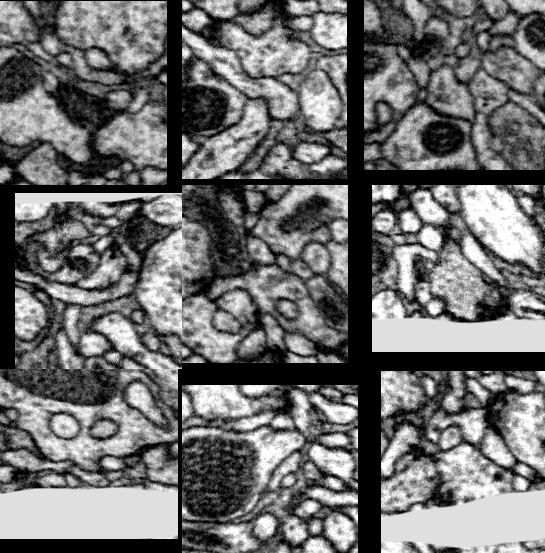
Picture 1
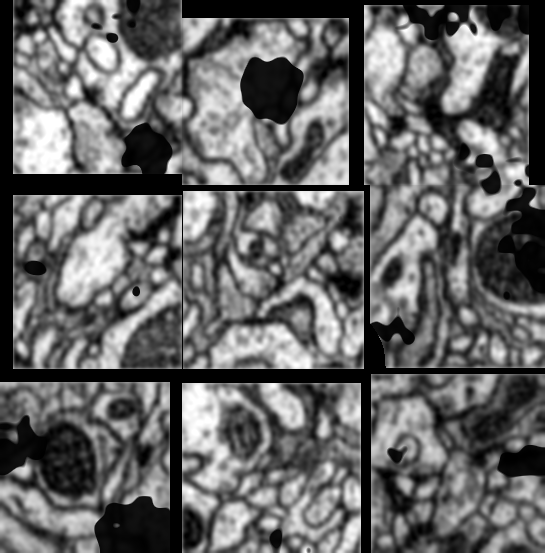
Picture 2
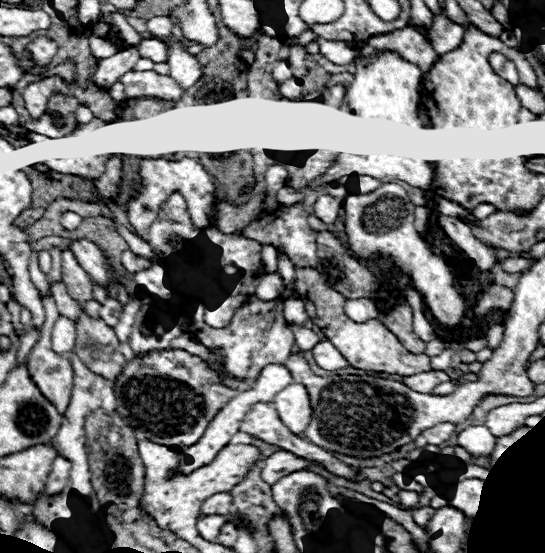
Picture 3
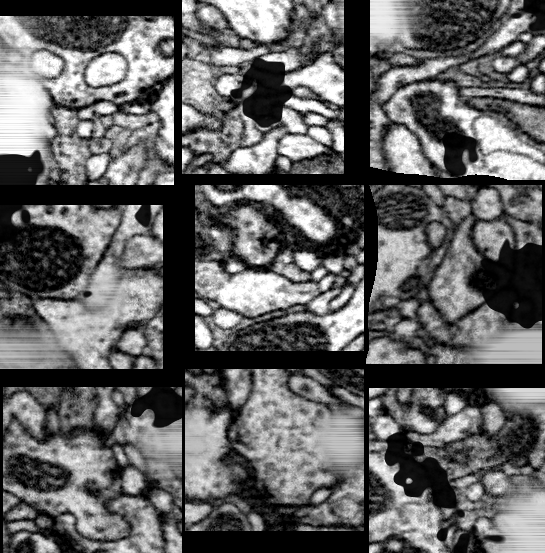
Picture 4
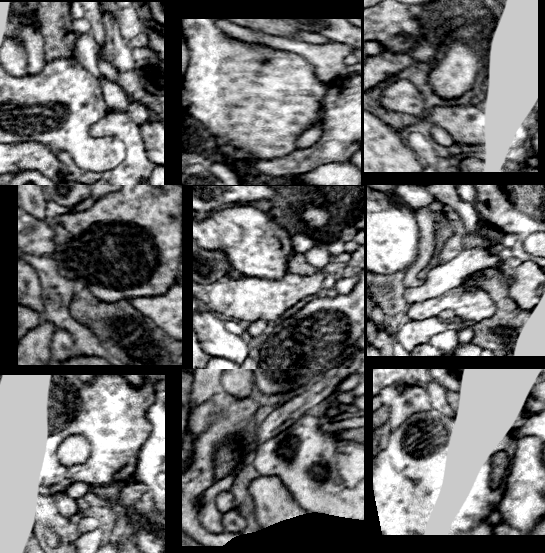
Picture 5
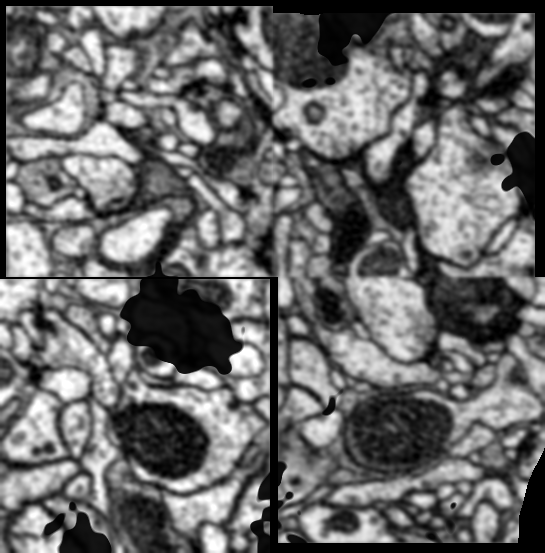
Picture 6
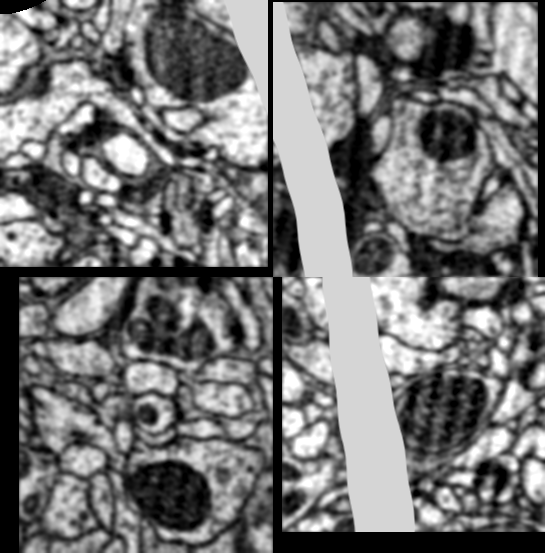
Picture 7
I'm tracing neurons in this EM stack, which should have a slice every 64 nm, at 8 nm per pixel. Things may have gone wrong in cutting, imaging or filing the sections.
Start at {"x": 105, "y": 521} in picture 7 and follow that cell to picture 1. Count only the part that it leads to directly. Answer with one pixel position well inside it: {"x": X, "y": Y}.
{"x": 445, "y": 96}

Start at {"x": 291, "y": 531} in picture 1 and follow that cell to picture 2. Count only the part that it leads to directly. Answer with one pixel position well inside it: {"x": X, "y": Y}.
{"x": 480, "y": 347}

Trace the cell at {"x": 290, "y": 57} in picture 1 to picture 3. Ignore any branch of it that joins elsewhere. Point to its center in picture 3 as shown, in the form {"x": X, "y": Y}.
{"x": 256, "y": 338}

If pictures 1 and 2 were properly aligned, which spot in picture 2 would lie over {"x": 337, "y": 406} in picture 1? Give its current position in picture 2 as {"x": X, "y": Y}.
{"x": 407, "y": 179}

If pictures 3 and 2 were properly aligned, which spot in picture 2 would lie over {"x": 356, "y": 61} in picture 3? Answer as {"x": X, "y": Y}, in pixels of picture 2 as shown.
{"x": 73, "y": 107}

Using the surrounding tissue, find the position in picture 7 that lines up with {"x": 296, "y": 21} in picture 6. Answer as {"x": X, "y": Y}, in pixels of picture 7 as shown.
{"x": 183, "y": 39}

